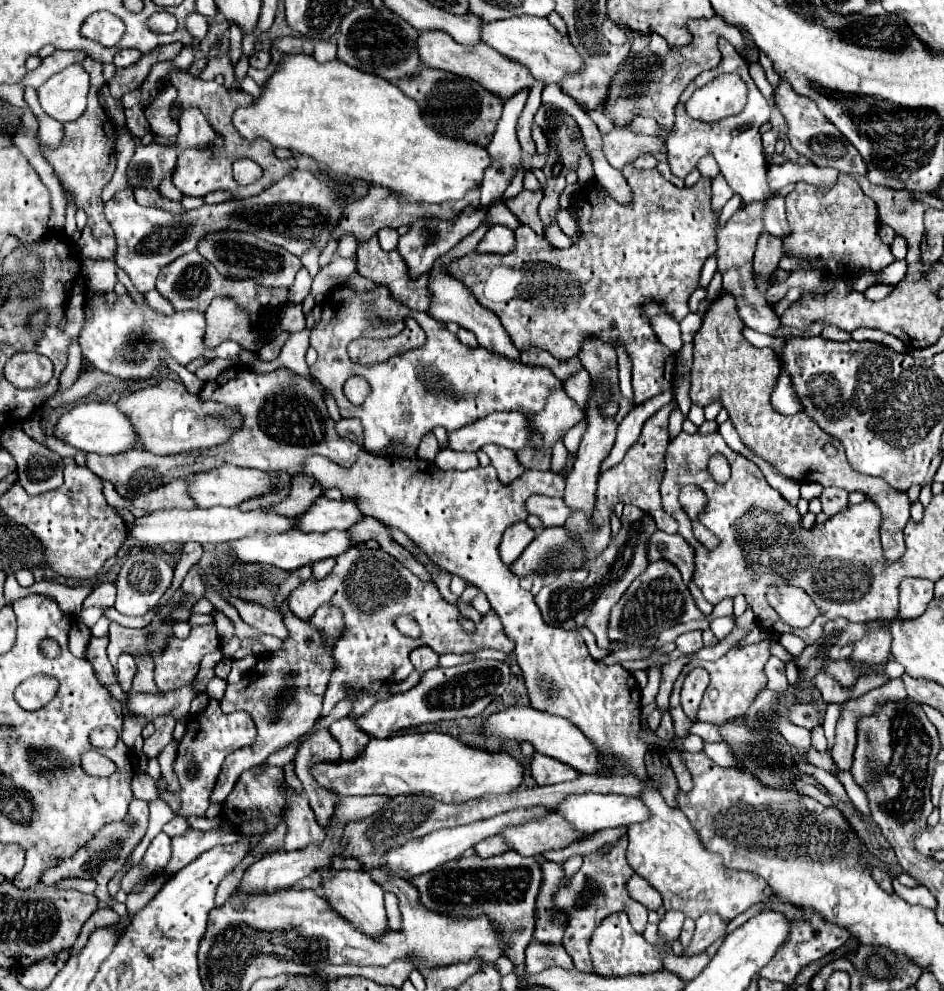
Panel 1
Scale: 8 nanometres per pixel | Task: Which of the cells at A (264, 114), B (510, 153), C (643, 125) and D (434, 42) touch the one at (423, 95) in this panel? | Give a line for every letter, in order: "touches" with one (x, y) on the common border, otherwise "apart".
A: touches (432, 126)
B: touches (496, 124)
C: apart
D: touches (466, 77)

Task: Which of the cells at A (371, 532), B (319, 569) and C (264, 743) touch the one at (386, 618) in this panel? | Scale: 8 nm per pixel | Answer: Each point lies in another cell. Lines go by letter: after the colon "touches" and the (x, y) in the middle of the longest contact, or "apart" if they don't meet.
A: touches (405, 565)
B: touches (327, 573)
C: touches (328, 682)

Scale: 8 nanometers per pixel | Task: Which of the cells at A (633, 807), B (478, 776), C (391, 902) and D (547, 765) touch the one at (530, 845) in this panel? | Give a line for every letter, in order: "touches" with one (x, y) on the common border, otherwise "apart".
A: touches (567, 823)
B: apart
C: apart
D: apart

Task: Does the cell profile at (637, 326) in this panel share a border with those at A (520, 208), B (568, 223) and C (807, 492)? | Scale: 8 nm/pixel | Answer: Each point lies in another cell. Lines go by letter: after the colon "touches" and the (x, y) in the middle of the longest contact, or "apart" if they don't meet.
A: touches (532, 229)
B: touches (575, 223)
C: apart

